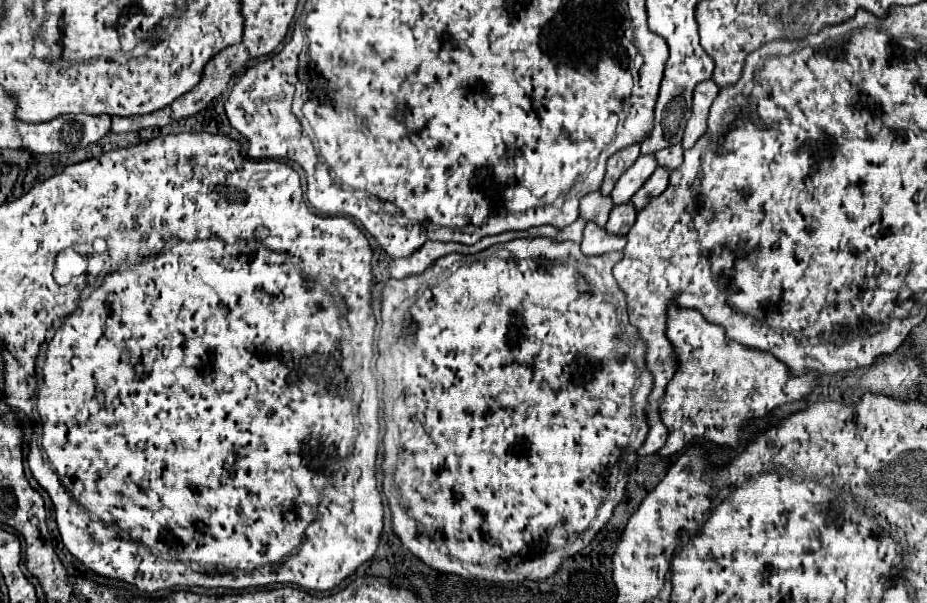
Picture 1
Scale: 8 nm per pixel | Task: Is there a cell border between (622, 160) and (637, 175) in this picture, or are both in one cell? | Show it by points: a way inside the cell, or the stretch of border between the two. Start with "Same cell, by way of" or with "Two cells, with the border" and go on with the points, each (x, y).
Two cells, with the border (610, 195), (611, 191), (615, 188), (615, 183), (623, 176), (625, 171), (628, 171), (633, 166), (633, 163), (640, 157), (640, 154)

